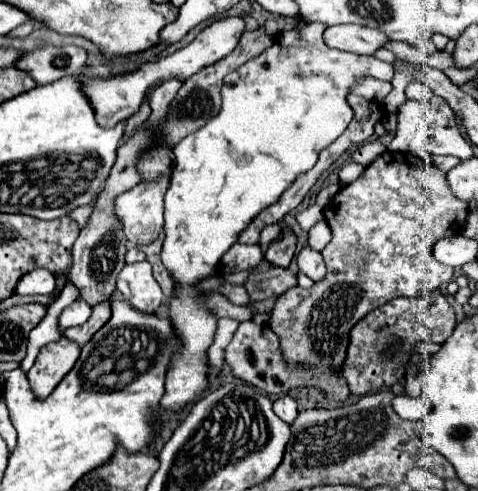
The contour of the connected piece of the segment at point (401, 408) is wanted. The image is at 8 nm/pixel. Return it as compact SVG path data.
M398 395L392 399L392 409L402 417L402 419L408 419L408 421L420 421L428 415L430 411L430 401L426 397L420 397L420 399L410 399L406 395Z

